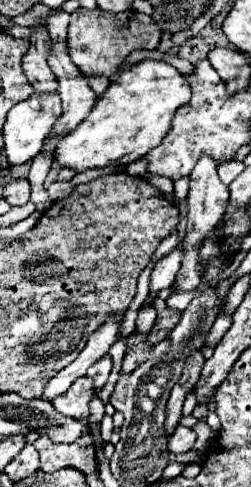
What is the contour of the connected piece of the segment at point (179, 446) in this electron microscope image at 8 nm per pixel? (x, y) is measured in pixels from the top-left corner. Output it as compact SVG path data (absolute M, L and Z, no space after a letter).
M177 425L175 433L169 439L169 451L171 453L185 453L193 447L195 443L195 433L183 425Z

